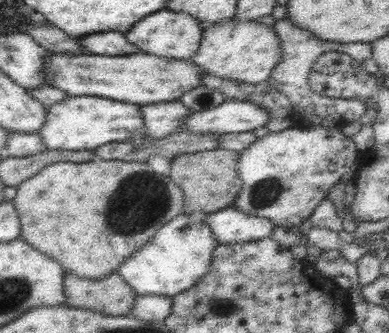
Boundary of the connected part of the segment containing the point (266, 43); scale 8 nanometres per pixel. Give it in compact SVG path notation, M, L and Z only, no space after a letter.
M234 16L204 26L198 51L190 60L205 73L222 79L238 83L260 83L267 81L280 58L279 37L272 26L262 26L255 19L238 19Z

